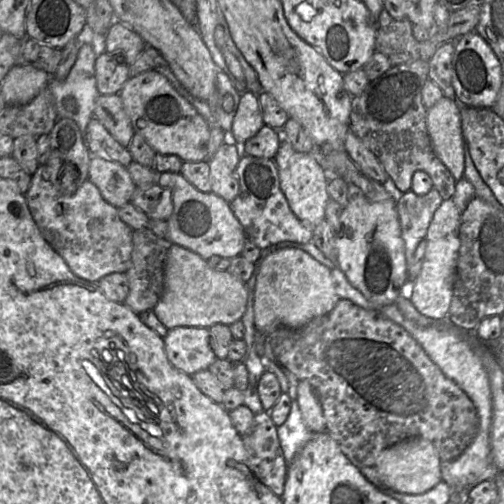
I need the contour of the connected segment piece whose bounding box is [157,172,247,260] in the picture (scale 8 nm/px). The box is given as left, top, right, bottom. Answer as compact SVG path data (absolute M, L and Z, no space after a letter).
M178 172L159 173L157 183L172 193L173 212L167 220L167 239L172 244L185 247L205 260L212 256L232 259L241 255L247 237L230 203L213 192L199 191Z

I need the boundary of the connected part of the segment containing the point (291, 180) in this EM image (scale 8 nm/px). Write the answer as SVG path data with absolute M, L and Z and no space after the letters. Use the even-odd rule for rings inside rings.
M281 140L274 157L278 168L280 188L295 216L314 227L325 219L325 209L330 196L327 191L328 174L311 153L295 151L286 140Z

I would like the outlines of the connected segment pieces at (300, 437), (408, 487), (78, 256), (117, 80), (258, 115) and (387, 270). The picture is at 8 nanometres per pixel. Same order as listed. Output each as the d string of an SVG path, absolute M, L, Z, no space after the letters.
M292 400L290 413L285 422L277 426L277 434L288 467L314 434L302 419L298 401Z
M410 438L382 450L376 459L381 482L389 489L405 494L422 494L442 480L441 460L435 446L423 438Z
M39 165L31 176L31 183L25 197L32 218L42 236L76 276L90 282L98 282L108 274L128 270L131 265L134 230L120 219L118 208L105 201L99 189L89 179L85 180L75 193L65 195L60 191L57 183L55 168Z
M99 52L95 60L95 78L100 95L119 94L130 78L129 65L120 53Z
M247 91L241 95L239 107L230 131L230 141L243 145L264 125L258 95Z
M351 195L340 216L340 230L335 234L335 247L337 250L335 264L343 271L354 288L377 306L395 303L401 294L401 288L408 280L404 241L395 198L377 202L369 200L364 195Z

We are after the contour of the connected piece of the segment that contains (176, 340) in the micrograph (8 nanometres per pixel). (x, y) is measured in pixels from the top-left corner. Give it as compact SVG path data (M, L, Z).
M179 326L169 329L163 339L169 362L187 375L208 369L218 359L210 345L208 328Z

